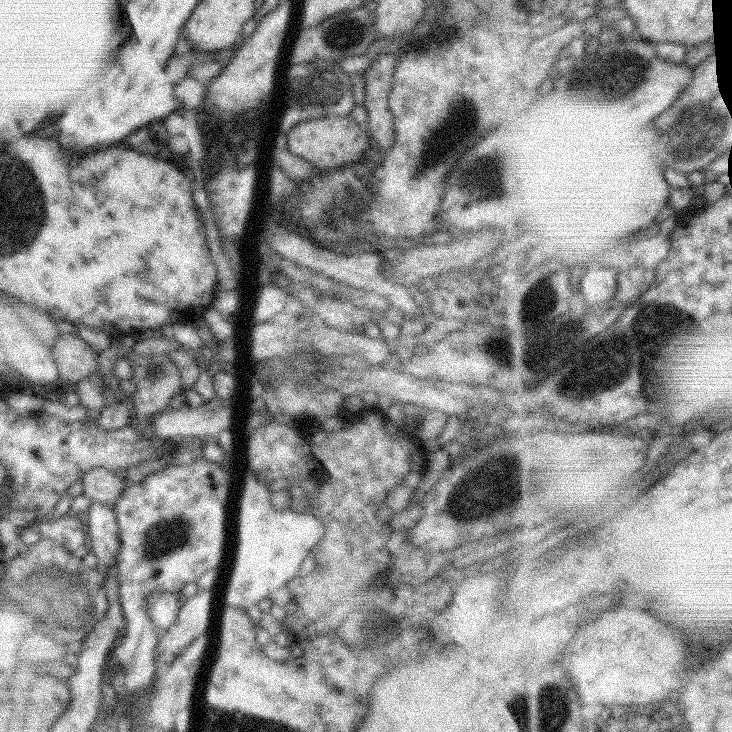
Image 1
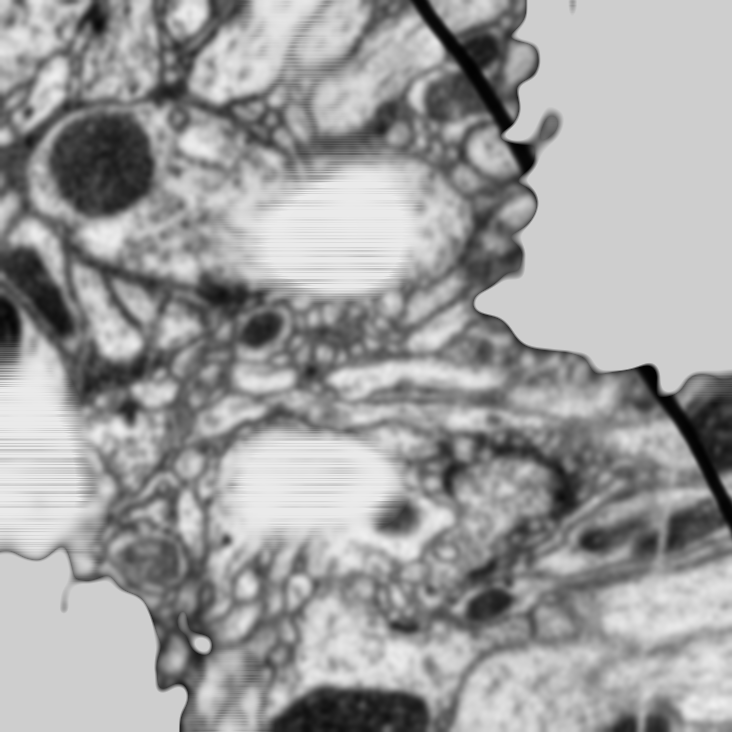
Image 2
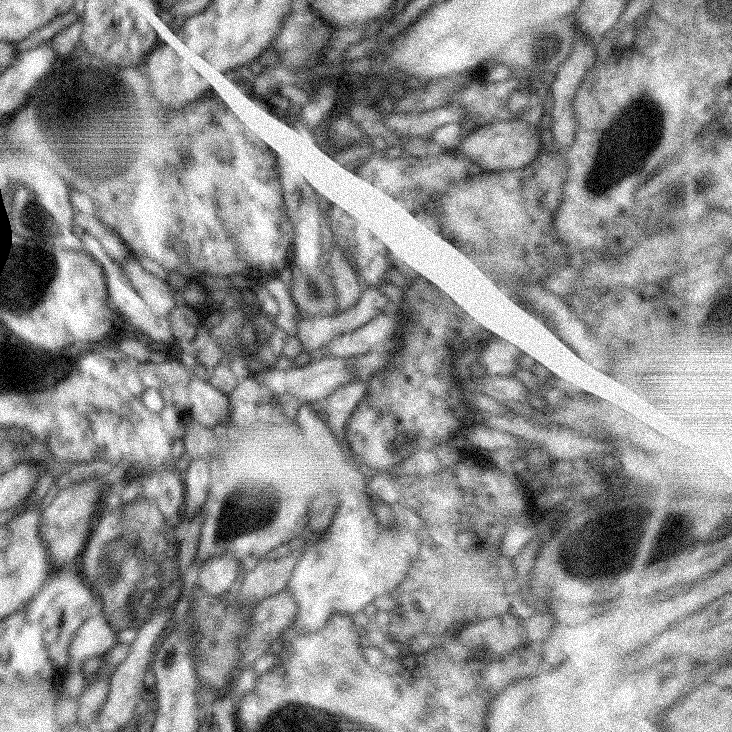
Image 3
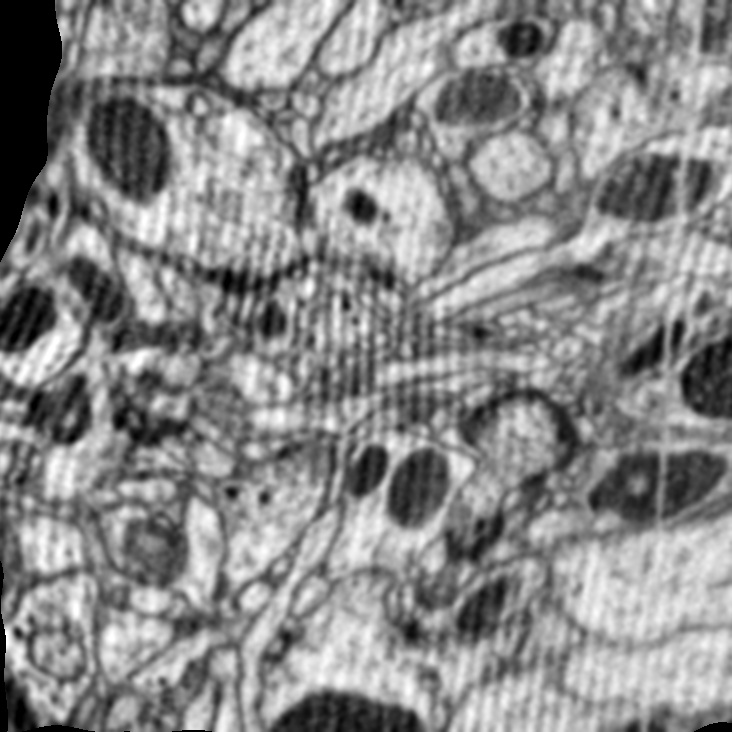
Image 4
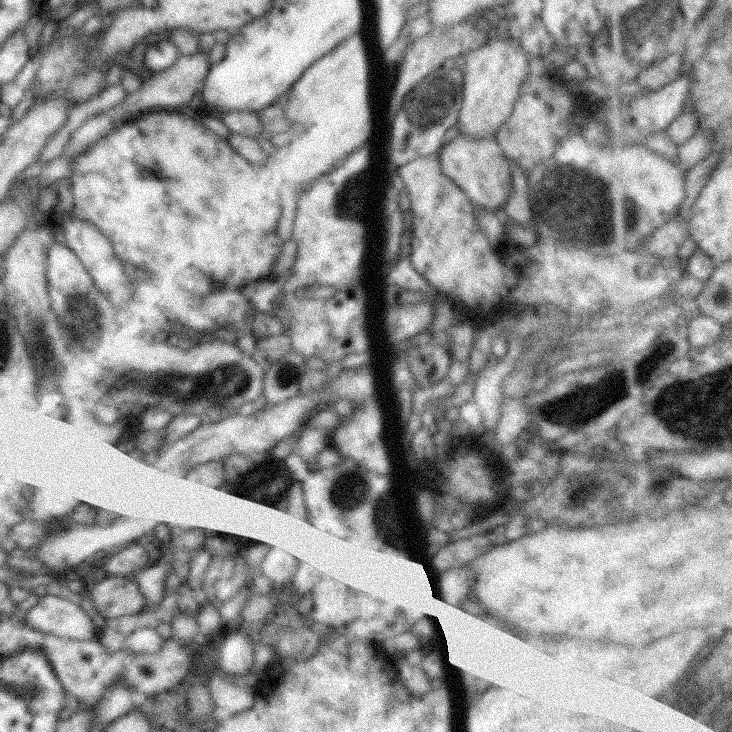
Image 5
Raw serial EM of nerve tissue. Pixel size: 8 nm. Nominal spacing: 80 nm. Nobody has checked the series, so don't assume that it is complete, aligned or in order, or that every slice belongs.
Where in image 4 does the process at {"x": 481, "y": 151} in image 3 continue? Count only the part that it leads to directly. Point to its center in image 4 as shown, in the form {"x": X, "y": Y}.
{"x": 510, "y": 165}

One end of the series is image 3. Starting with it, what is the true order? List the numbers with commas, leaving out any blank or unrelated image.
3, 1, 2, 4, 5

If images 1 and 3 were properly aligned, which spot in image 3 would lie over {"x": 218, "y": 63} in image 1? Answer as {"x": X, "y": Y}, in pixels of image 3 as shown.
{"x": 338, "y": 50}

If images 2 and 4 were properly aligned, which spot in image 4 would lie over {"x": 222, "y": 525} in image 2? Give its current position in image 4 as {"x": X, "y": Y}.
{"x": 238, "y": 531}

